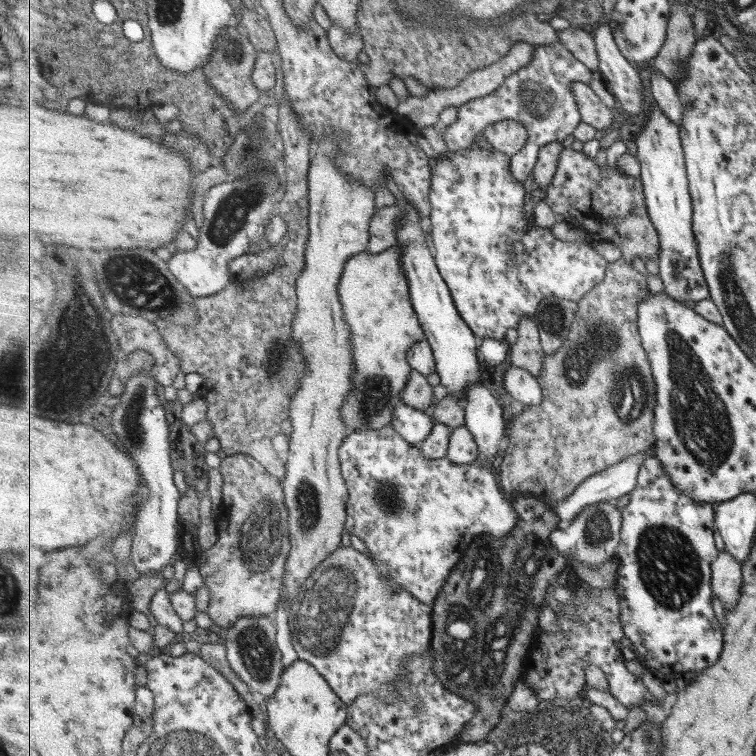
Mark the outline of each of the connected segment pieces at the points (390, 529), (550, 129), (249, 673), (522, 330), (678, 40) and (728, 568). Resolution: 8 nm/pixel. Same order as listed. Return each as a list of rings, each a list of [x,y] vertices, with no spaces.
[[[392,425],[357,429],[343,440],[339,454],[350,491],[345,532],[364,542],[369,550],[367,555],[382,568],[394,590],[405,588],[425,605],[433,605],[455,564],[461,562],[465,550],[477,536],[490,534],[495,539],[505,540],[517,526],[517,518],[521,517],[514,500],[507,498],[501,484],[497,484],[491,468],[485,468],[479,462],[455,464],[447,457],[431,460],[419,446],[407,442]]]
[[[561,42],[536,46],[533,60],[515,74],[508,76],[495,93],[473,100],[458,110],[456,122],[445,128],[449,151],[469,151],[471,144],[475,142],[475,136],[493,124],[504,121],[519,122],[527,130],[529,139],[525,147],[510,158],[510,170],[515,174],[515,180],[525,184],[534,172],[542,146],[563,142],[565,138],[574,135],[582,123],[582,114],[572,101],[573,82],[591,84],[591,80],[593,70],[577,59]]]
[[[273,615],[239,619],[239,622],[229,630],[226,648],[233,670],[249,684],[253,692],[265,700],[277,692],[285,664],[283,664],[283,652],[279,650],[279,644],[277,644],[277,626]]]
[[[523,317],[516,330],[518,338],[510,350],[511,364],[525,368],[530,374],[538,377],[542,373],[547,355],[543,350],[539,323],[534,317]]]
[[[675,2],[670,15],[665,44],[655,59],[651,60],[651,64],[661,70],[676,87],[679,87],[677,80],[683,78],[687,72],[687,62],[697,44],[694,26],[693,18],[687,10],[687,2],[683,4]]]
[[[722,549],[719,558],[713,561],[712,585],[725,611],[736,609],[743,580],[742,564],[739,563],[739,559],[735,558],[729,549]]]

